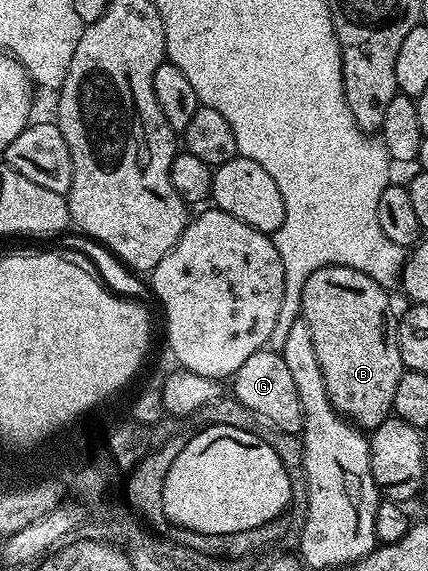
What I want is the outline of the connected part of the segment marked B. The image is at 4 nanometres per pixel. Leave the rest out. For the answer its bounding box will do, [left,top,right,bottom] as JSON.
[300,265,404,430]

